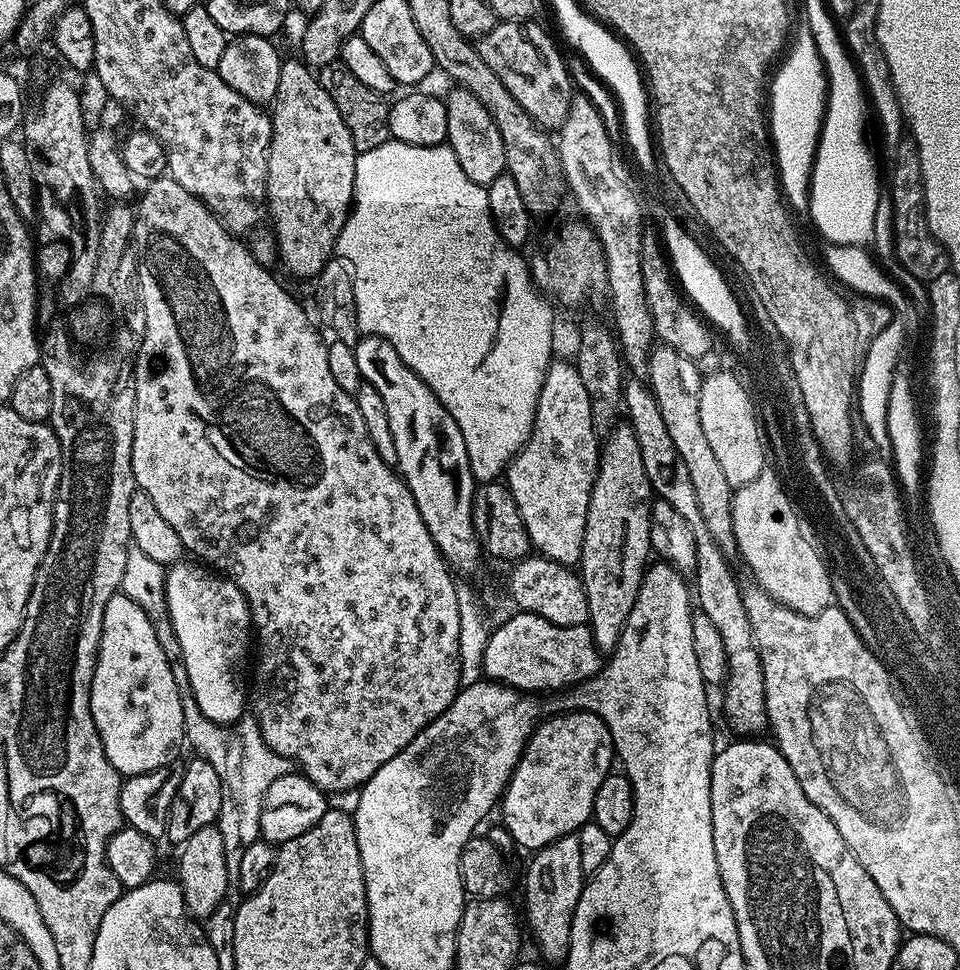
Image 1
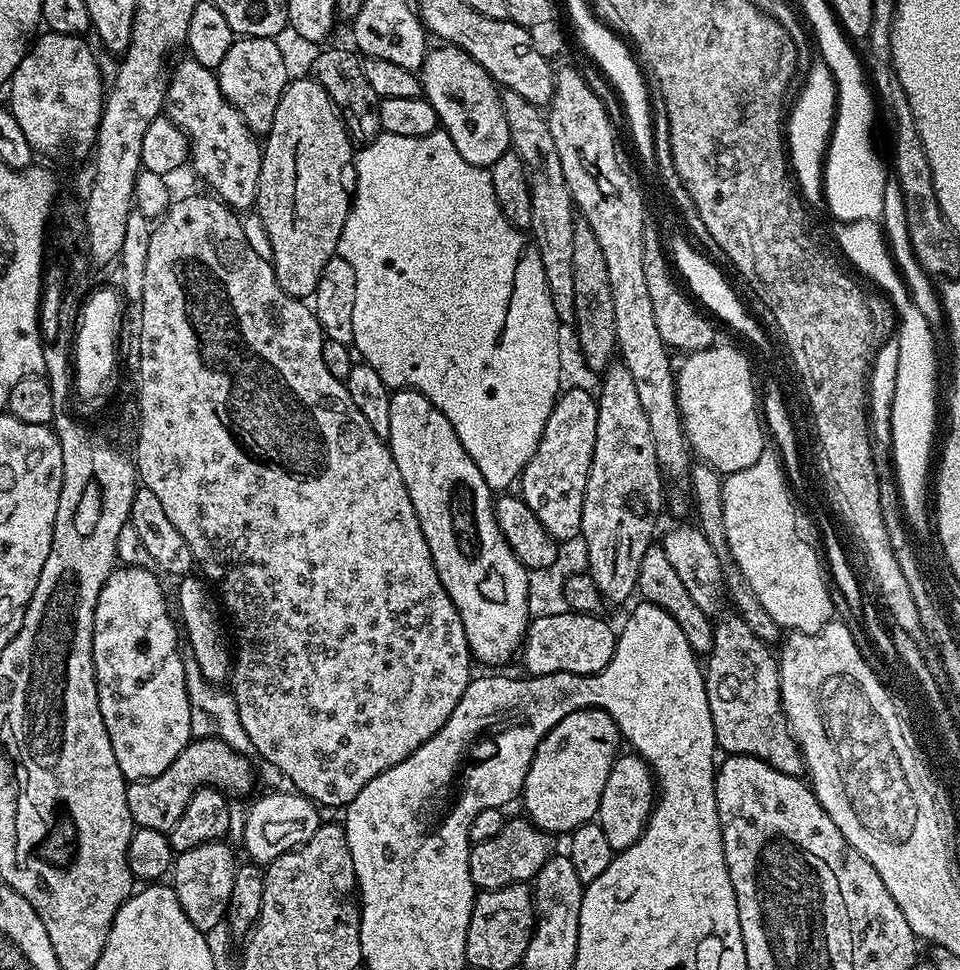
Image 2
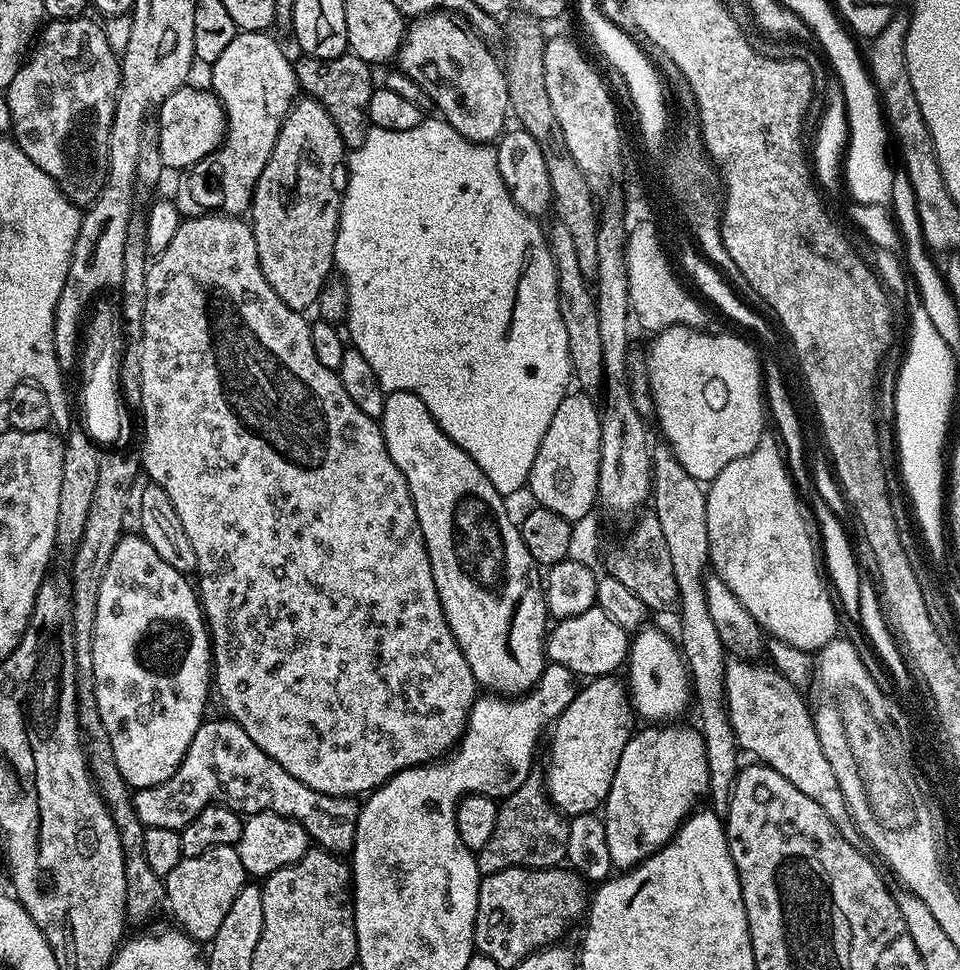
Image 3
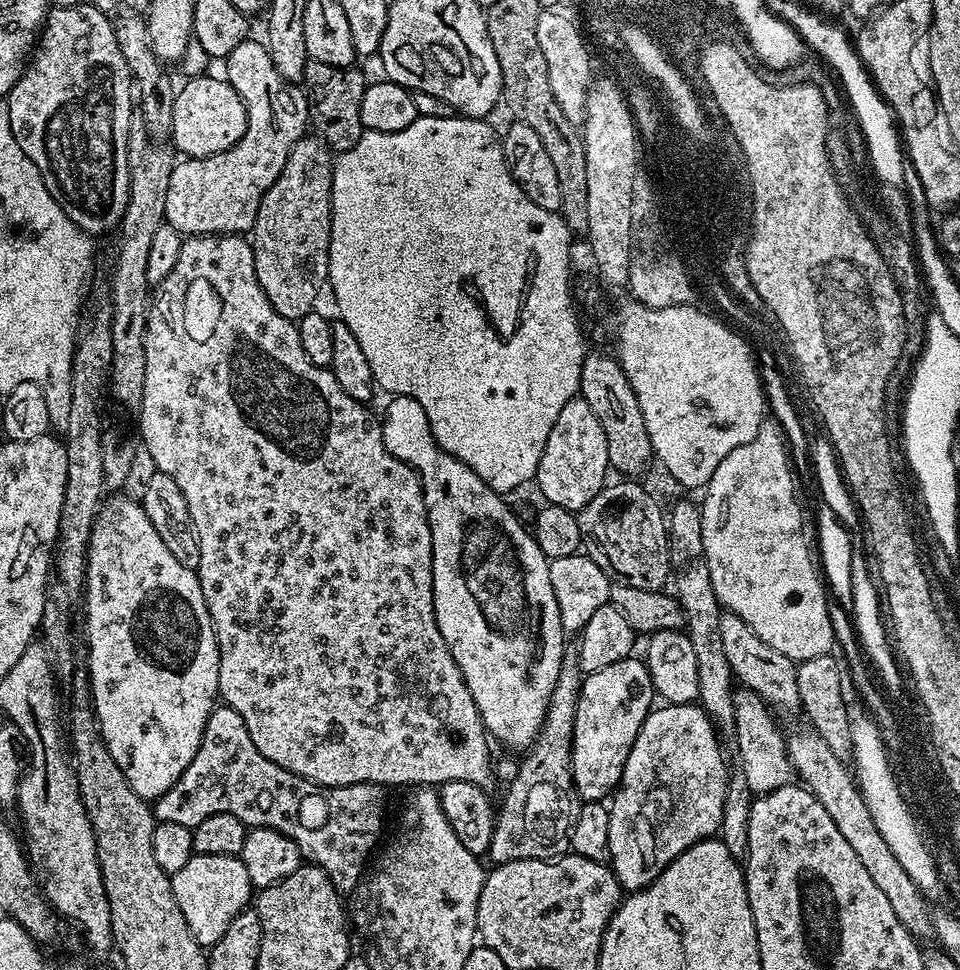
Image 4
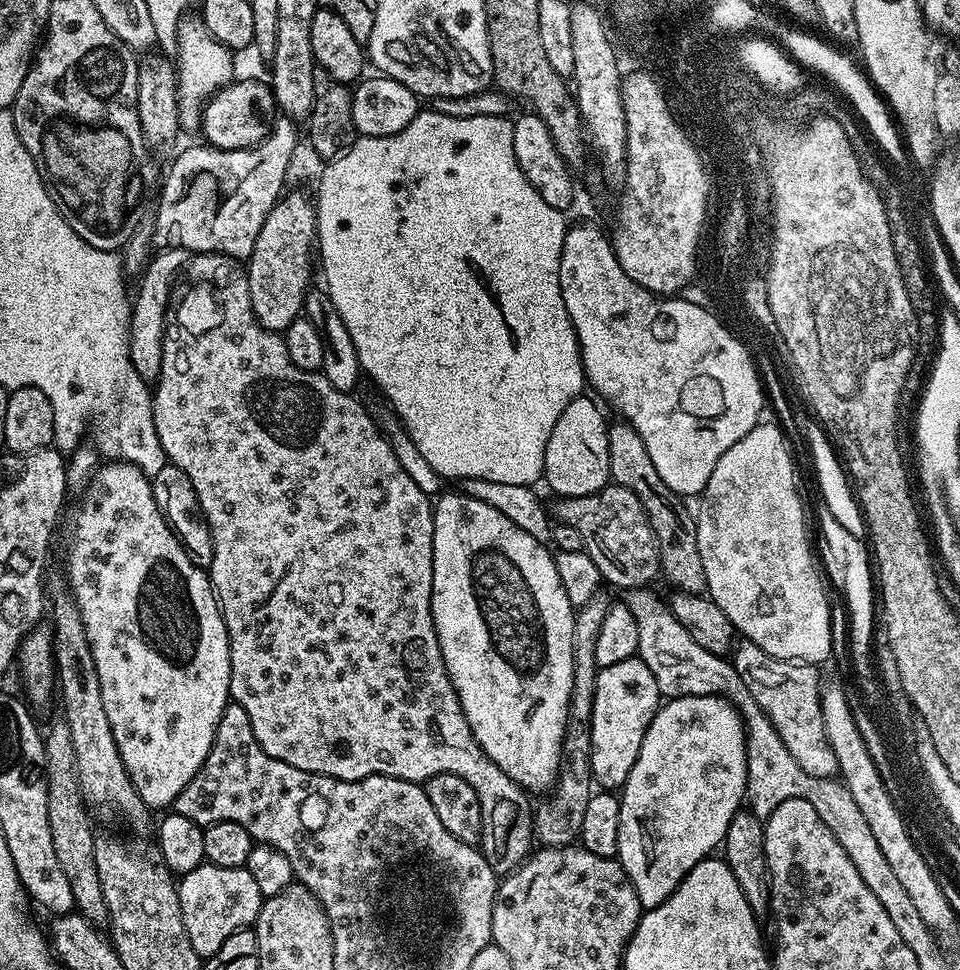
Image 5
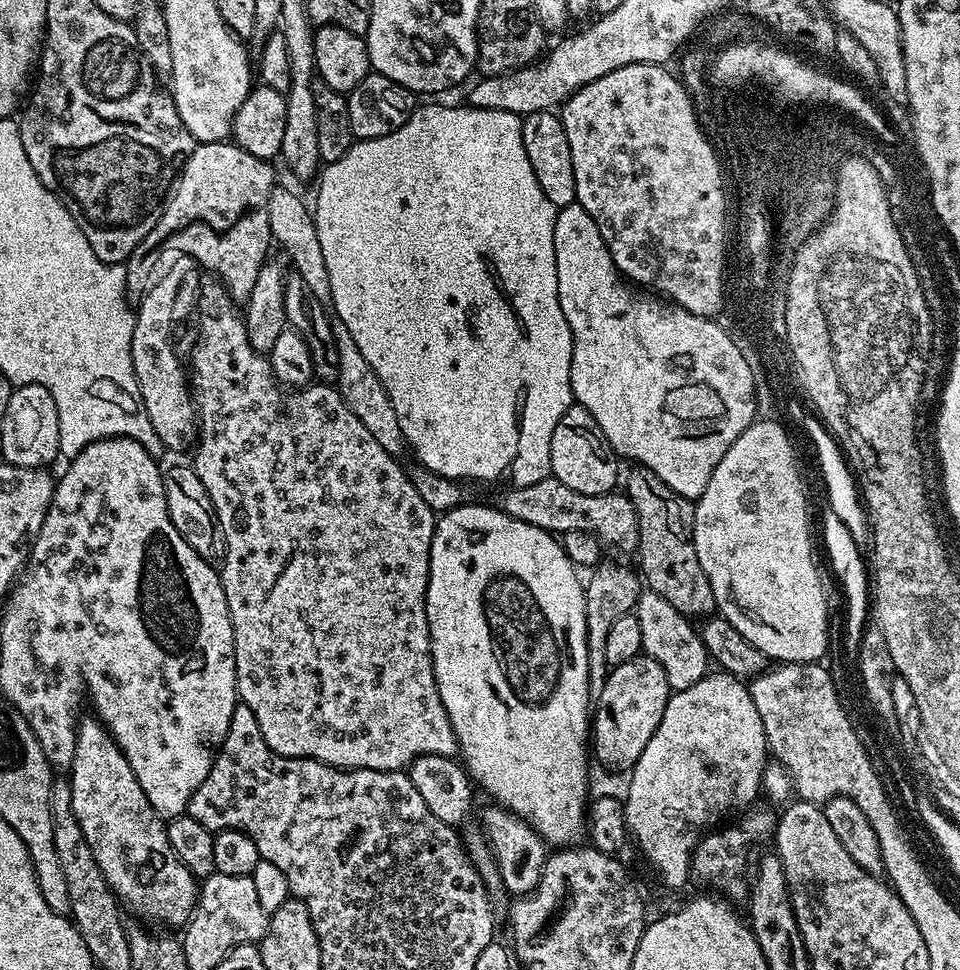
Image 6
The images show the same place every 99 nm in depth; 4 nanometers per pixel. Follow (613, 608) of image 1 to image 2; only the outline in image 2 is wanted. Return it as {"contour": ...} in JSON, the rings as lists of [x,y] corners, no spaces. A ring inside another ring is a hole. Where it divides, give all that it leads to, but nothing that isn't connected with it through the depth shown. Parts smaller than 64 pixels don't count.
{"contour":[[[613,362],[604,369],[602,379],[604,381],[600,384],[596,401],[598,426],[590,474],[586,478],[586,498],[582,502],[580,535],[586,542],[589,555],[588,575],[594,578],[605,601],[612,603],[613,600],[620,604],[634,596],[643,555],[654,544],[652,535],[656,532],[656,519],[660,516],[660,507],[663,509],[666,504],[666,480],[654,454],[650,422],[646,418],[646,410],[642,410],[642,401],[638,398],[638,390],[634,387],[634,377],[630,370],[626,370],[623,362]]]}

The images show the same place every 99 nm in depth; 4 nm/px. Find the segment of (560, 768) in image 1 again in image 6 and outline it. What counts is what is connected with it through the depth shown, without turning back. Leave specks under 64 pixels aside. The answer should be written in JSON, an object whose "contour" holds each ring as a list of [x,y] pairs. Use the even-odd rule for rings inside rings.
{"contour":[[[641,654],[630,662],[615,665],[608,673],[606,686],[602,686],[602,694],[594,700],[590,744],[595,759],[597,756],[606,767],[617,768],[620,772],[631,770],[638,758],[642,758],[646,742],[654,738],[654,730],[658,730],[658,722],[662,722],[666,702],[672,693],[662,666],[650,656]]]}

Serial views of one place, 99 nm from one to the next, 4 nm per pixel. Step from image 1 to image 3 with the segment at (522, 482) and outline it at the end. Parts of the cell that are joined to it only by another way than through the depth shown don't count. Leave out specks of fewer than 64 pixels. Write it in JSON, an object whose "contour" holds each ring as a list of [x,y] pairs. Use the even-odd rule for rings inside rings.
{"contour":[[[580,390],[569,391],[568,395],[562,398],[562,402],[558,402],[558,410],[554,413],[554,419],[550,421],[550,427],[547,428],[546,434],[542,434],[542,446],[538,446],[538,454],[534,458],[534,466],[530,470],[528,475],[528,483],[526,485],[527,491],[532,491],[532,496],[537,505],[546,510],[550,510],[554,514],[558,514],[562,518],[566,518],[570,521],[575,521],[582,518],[588,512],[593,511],[597,507],[598,501],[596,499],[596,491],[598,490],[598,470],[600,469],[600,447],[602,446],[602,426],[600,425],[601,409],[596,408],[596,404],[592,401],[591,395],[585,394]]]}

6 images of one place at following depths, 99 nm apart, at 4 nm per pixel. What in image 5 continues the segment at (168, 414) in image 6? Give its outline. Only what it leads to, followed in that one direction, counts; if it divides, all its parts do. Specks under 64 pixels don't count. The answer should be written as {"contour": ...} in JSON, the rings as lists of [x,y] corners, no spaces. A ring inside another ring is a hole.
{"contour":[[[179,246],[159,249],[149,259],[142,275],[139,277],[140,289],[135,289],[134,299],[131,301],[132,321],[128,335],[128,357],[138,368],[141,378],[145,382],[154,382],[160,377],[162,366],[162,346],[164,345],[164,326],[170,316],[168,299],[172,296],[172,283],[176,275],[181,275],[182,269],[190,259],[188,249]]]}

